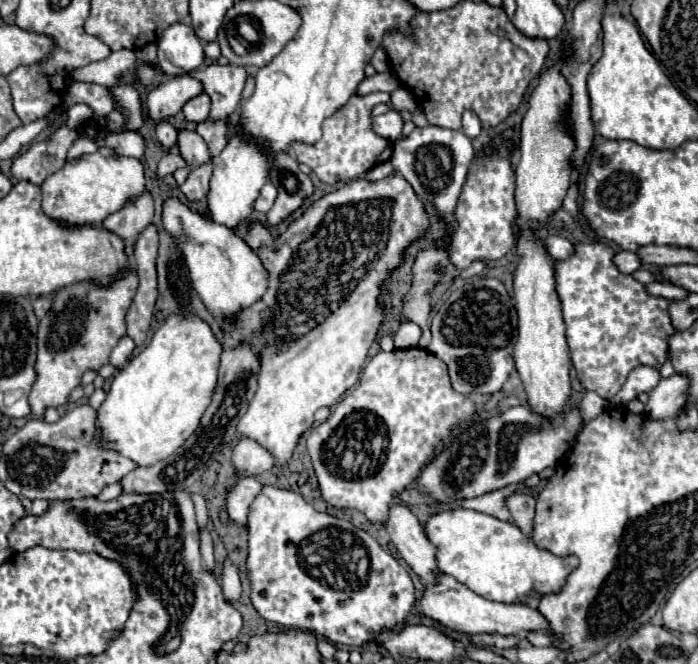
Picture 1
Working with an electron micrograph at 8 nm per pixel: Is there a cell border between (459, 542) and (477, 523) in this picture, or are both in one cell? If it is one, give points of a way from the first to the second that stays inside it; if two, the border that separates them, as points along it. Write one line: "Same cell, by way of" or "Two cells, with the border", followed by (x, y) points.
Same cell, by way of (468, 530)

